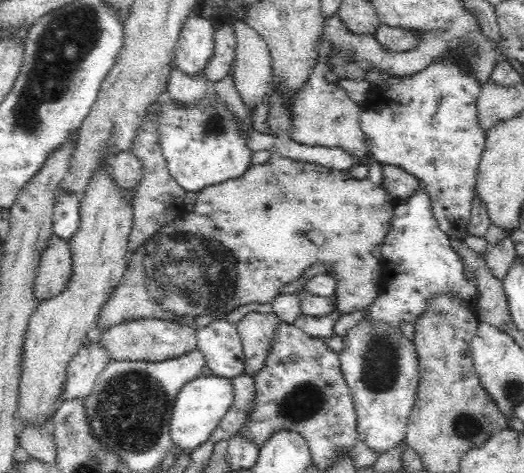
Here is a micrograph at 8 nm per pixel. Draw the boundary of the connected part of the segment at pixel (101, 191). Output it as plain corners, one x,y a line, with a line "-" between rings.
111,138
105,145
105,157
103,165
99,167
92,181
82,194
80,203
80,226
77,231
68,239
69,251
71,251
72,275
61,294
39,303
33,311
23,335
22,348
22,373
20,375
20,386
18,399
18,426
41,426
46,418
53,419
57,407
60,405
59,397
63,391
65,371
67,364
83,345
89,328
94,325
97,313
100,313
101,305
109,299
109,295
120,285
128,264
128,237
134,223
132,201
127,200
123,190
117,182
110,177
109,159
117,157
113,153
114,143

